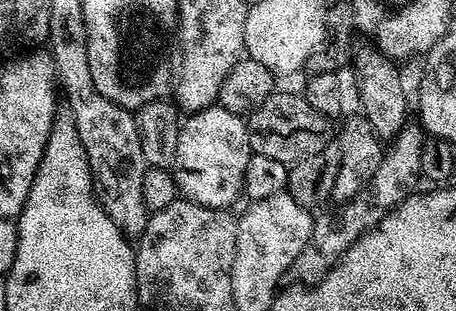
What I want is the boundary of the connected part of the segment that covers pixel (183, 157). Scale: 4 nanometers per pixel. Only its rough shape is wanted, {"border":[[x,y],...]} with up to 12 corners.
{"border":[[219,105],[180,124],[177,192],[228,209],[253,149],[248,124]]}

